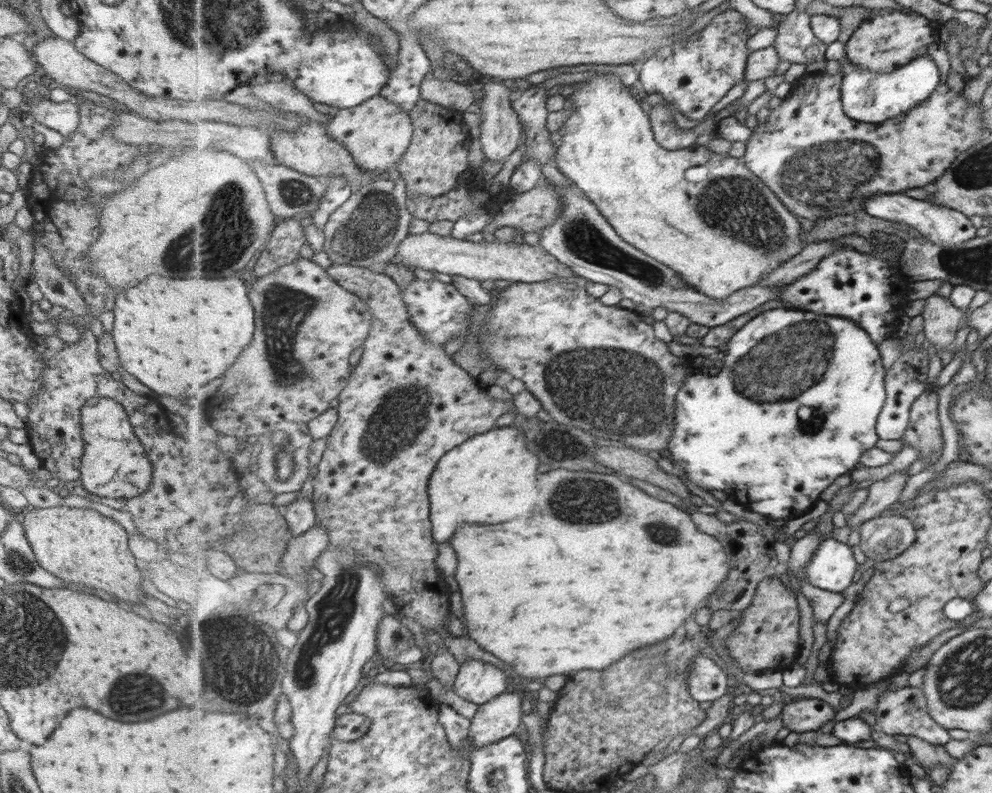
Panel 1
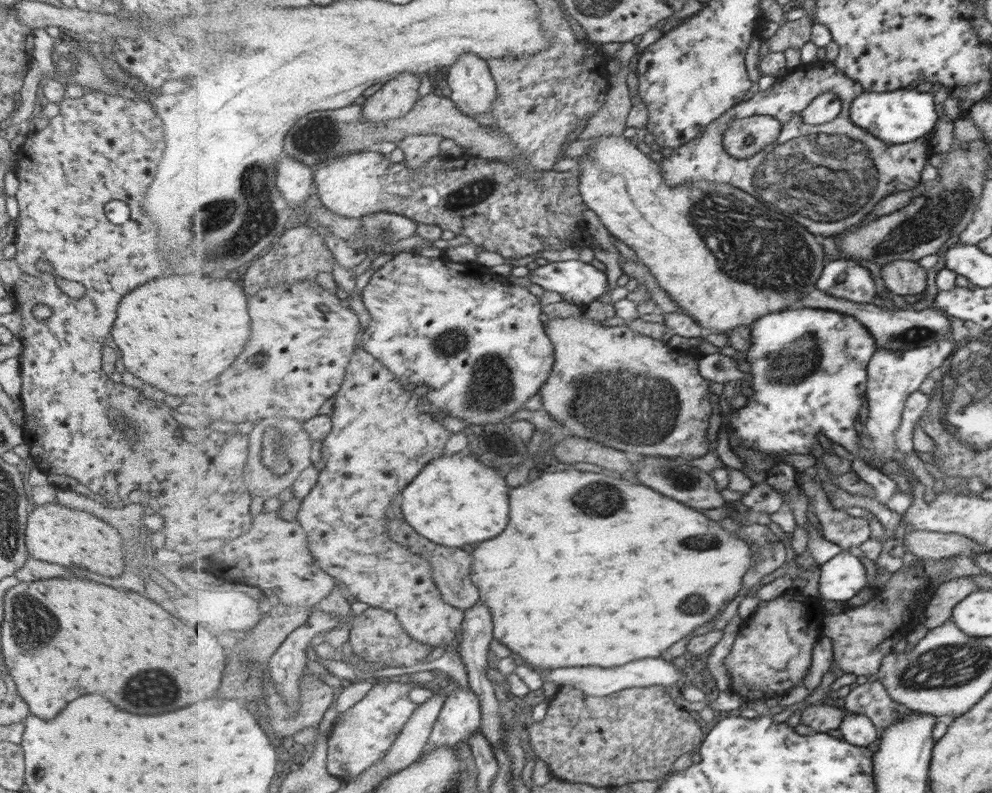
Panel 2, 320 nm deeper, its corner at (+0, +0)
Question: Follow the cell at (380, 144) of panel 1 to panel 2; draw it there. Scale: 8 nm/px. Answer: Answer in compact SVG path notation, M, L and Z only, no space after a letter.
M405 73L396 79L387 81L363 105L363 120L367 122L385 122L407 116L409 110L419 100L421 75Z

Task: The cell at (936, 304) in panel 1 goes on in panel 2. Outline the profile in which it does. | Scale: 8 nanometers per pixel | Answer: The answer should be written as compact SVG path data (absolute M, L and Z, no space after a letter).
M889 261L880 266L884 288L899 296L920 298L925 293L925 270L915 261Z

